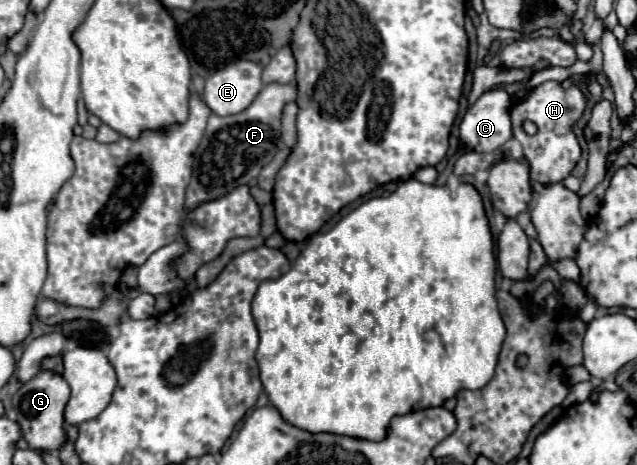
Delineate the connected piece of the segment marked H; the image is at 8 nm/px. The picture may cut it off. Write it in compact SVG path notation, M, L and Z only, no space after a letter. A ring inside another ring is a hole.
M546 81L512 107L512 131L514 137L524 147L524 157L530 163L532 181L550 183L566 179L570 175L570 171L580 159L580 145L572 133L572 123L580 119L584 105L586 105L584 93L578 87L562 89L558 81ZM524 121L532 121L538 127L536 135L528 135L524 131L522 127Z

